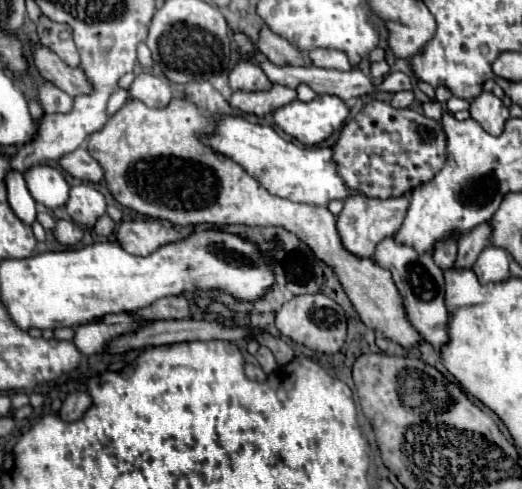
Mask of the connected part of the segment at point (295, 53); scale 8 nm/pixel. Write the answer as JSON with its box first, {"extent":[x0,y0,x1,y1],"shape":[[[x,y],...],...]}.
{"extent":[258,26,310,66],"shape":[[[264,26],[260,32],[258,48],[274,66],[308,66],[310,64],[308,56],[304,56],[302,50],[294,48],[286,38],[274,34],[268,26]]]}

